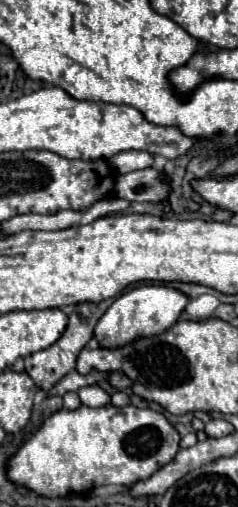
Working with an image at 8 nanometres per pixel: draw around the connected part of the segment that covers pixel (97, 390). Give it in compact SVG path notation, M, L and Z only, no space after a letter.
M98 385L82 387L78 391L78 395L80 395L80 401L84 405L88 405L88 407L104 407L104 405L110 403L110 395L102 387L98 387Z

